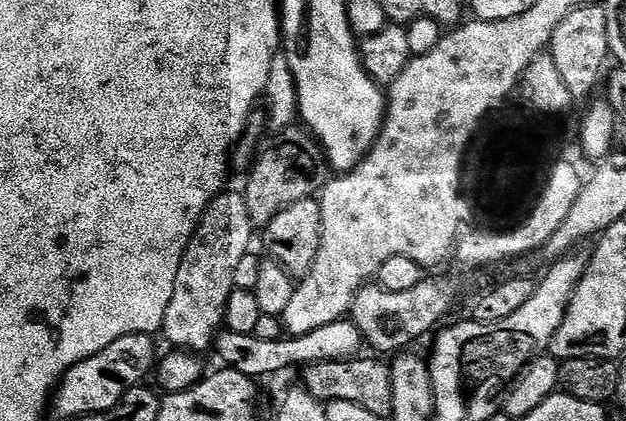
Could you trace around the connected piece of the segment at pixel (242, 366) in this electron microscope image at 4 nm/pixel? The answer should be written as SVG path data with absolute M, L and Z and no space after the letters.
M345 317L330 325L322 325L322 329L314 329L314 333L267 339L246 333L234 333L227 329L221 330L216 337L214 352L221 364L235 367L238 373L246 373L246 377L263 381L267 375L276 375L287 367L299 368L301 365L317 363L318 361L334 361L335 359L354 359L361 354L360 347L365 346L362 333L351 318Z

